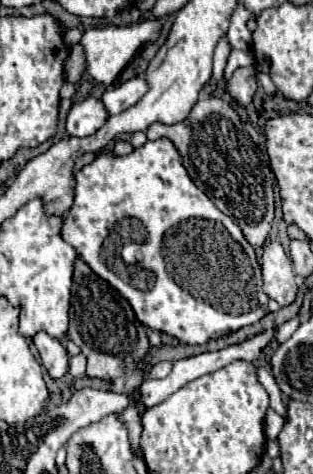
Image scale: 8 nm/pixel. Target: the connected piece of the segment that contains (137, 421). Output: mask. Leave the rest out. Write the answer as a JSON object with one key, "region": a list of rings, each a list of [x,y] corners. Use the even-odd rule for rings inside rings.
{"region":[[[131,406],[127,410],[123,410],[119,414],[119,418],[127,424],[129,428],[129,440],[131,440],[131,448],[133,452],[141,452],[139,450],[139,438],[141,438],[141,414],[143,414],[143,408],[141,406]]]}

